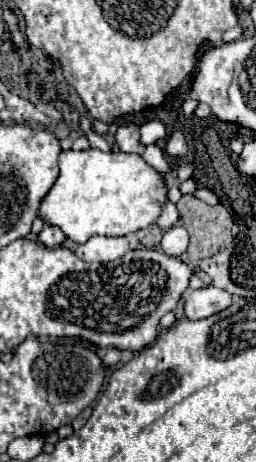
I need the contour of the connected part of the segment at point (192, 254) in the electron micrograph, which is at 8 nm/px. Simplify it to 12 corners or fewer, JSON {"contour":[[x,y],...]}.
{"contour":[[193,194],[179,204],[191,236],[183,260],[203,260],[233,242],[233,216]]}

